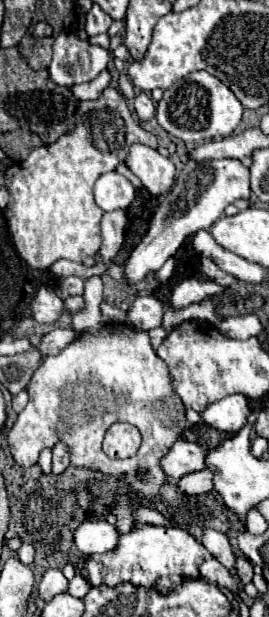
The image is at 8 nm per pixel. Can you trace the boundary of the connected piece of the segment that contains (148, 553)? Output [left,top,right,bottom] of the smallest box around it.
[78,526,210,594]

